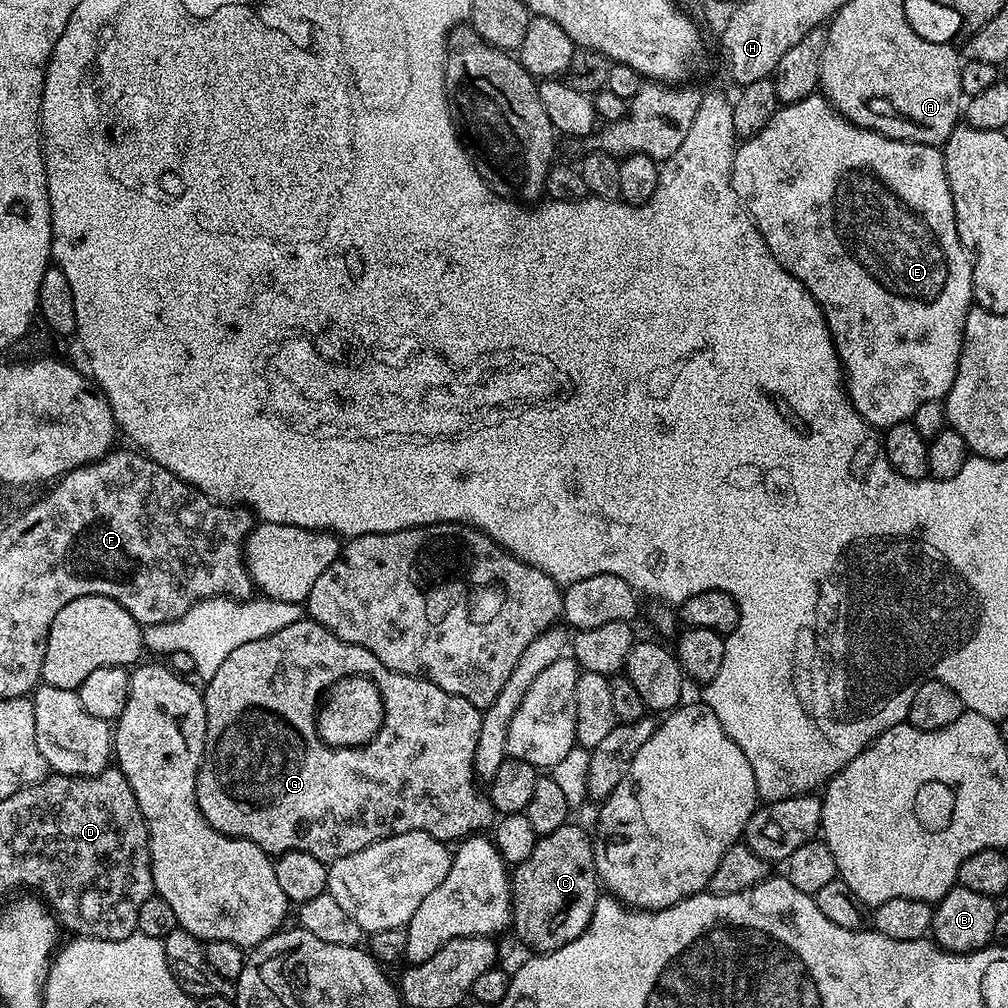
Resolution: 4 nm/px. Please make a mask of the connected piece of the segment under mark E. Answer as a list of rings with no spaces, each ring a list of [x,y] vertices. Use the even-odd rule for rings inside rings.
[[[813,94],[777,108],[774,118],[766,122],[765,128],[758,130],[758,134],[747,137],[737,147],[732,167],[732,185],[751,214],[752,221],[764,235],[766,246],[774,254],[774,258],[787,272],[793,272],[808,287],[808,293],[823,308],[828,328],[832,331],[832,340],[836,343],[836,352],[840,355],[842,368],[846,373],[846,391],[852,398],[864,396],[864,404],[855,405],[857,414],[873,428],[887,430],[896,424],[911,421],[922,402],[944,400],[956,377],[960,351],[964,345],[966,318],[974,301],[972,260],[956,229],[954,198],[950,194],[946,178],[943,151],[931,144],[909,144],[906,140],[891,140],[881,132],[860,128],[840,115],[823,95]]]

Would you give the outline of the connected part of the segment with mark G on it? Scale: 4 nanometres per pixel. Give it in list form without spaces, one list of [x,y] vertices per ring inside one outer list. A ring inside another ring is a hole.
[[[311,618],[299,620],[266,638],[258,638],[254,642],[246,642],[246,646],[238,646],[238,650],[230,650],[226,662],[218,666],[214,678],[210,678],[203,685],[202,695],[206,706],[206,734],[204,735],[204,759],[196,771],[196,805],[211,828],[224,836],[233,836],[236,840],[249,840],[269,854],[305,852],[314,854],[314,858],[319,860],[331,862],[338,858],[346,858],[346,854],[354,854],[374,842],[386,839],[387,836],[424,832],[448,844],[453,842],[452,840],[458,842],[481,833],[486,830],[484,828],[489,829],[495,821],[496,813],[494,814],[492,810],[491,802],[478,788],[479,783],[474,767],[474,750],[477,749],[483,716],[481,709],[464,698],[458,698],[434,686],[426,678],[404,676],[400,672],[384,668],[382,662],[378,662],[378,658],[370,654],[370,650],[342,642],[316,620]],[[357,674],[367,676],[380,685],[380,695],[384,697],[384,725],[373,740],[369,740],[361,747],[329,748],[316,733],[316,714],[322,700],[322,693],[344,676]]]

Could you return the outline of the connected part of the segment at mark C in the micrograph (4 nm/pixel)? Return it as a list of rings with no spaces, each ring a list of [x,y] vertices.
[[[569,822],[558,826],[554,834],[546,834],[539,837],[526,862],[515,865],[510,872],[510,887],[512,890],[512,923],[516,928],[516,936],[532,948],[533,953],[543,954],[553,952],[566,942],[574,942],[583,932],[588,929],[592,921],[594,906],[602,895],[602,881],[596,875],[596,849],[593,837],[584,828],[579,828],[575,822]]]

